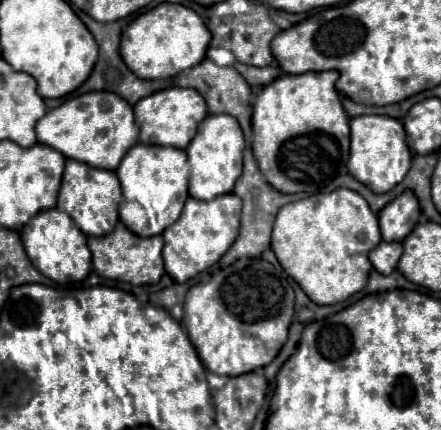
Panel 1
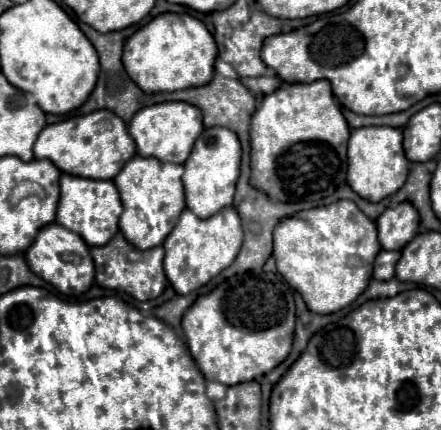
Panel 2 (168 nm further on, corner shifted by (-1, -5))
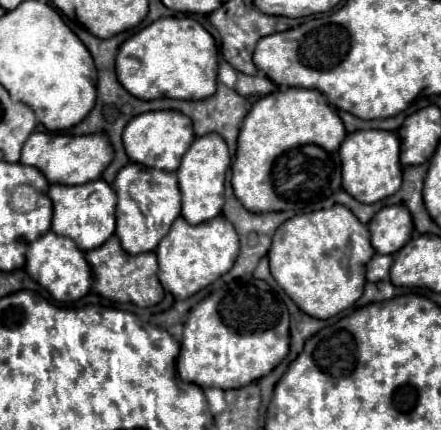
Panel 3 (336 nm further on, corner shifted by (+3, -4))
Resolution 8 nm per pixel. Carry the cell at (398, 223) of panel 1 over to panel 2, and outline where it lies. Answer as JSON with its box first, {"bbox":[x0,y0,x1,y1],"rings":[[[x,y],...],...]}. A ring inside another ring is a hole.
{"bbox":[378,203,420,251],"rings":[[[398,203],[388,207],[378,219],[378,239],[386,251],[402,251],[402,247],[418,233],[420,217],[410,203]]]}

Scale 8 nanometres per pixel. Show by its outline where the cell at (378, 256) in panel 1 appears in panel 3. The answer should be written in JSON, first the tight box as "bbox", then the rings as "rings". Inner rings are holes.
{"bbox":[366,254,392,282],"rings":[[[374,254],[372,260],[366,266],[366,278],[368,282],[380,282],[388,278],[388,270],[392,266],[392,256],[384,256],[384,254]]]}

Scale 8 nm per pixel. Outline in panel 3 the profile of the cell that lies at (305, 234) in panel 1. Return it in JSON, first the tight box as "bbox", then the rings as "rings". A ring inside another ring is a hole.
{"bbox":[268,204,374,318],"rings":[[[334,204],[328,210],[300,214],[278,226],[268,252],[270,270],[294,304],[314,316],[332,318],[350,308],[364,292],[364,266],[374,248],[370,230],[346,206]]]}

